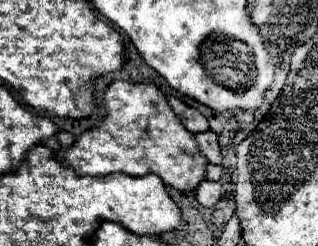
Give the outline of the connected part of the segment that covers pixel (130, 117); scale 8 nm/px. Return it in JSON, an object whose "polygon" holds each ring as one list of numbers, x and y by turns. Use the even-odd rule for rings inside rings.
{"polygon":[[115,80,107,86,103,94,103,106,105,106,105,116,99,120,97,126,91,130,85,130,75,138,75,142,65,150,57,150,55,158,65,162,65,154,69,164,79,176,105,176,111,172,123,172,129,176,145,176,149,172,157,174,167,186,173,186,181,192,191,192,197,188,201,180,205,180,205,156,199,152,197,142,191,132,185,130,185,126,179,122,179,118,173,114,169,108,163,92,155,88,153,84,133,84,133,82,123,82]]}

